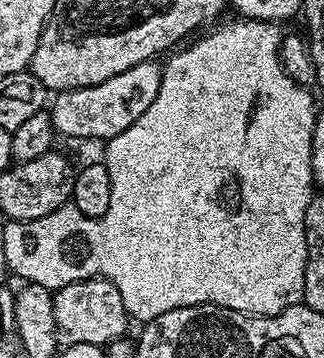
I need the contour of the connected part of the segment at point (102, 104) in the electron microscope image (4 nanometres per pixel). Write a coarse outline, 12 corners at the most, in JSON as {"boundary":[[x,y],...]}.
{"boundary":[[148,59],[48,110],[61,137],[107,140],[154,104]]}

